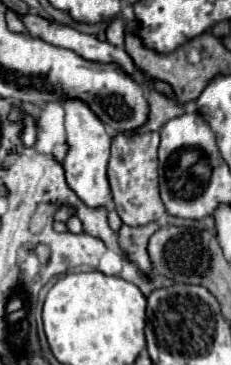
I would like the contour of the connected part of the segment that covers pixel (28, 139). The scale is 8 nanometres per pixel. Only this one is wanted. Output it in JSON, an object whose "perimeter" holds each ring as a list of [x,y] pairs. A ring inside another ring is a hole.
{"perimeter":[[[29,115],[25,119],[25,131],[23,131],[21,139],[23,139],[23,145],[29,145],[29,147],[35,145],[35,141],[37,141],[37,127],[35,127],[35,117],[33,115]]]}

